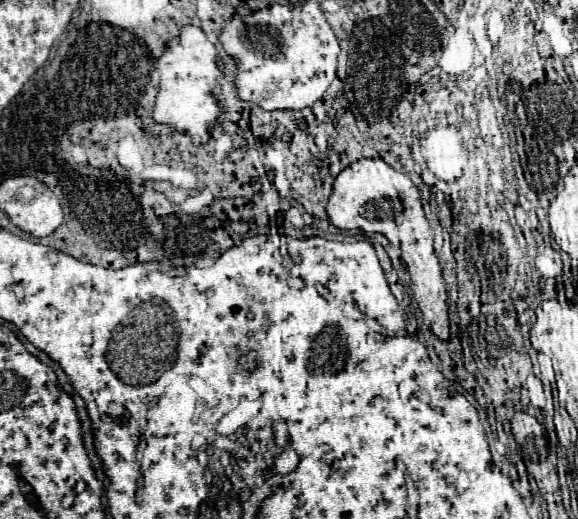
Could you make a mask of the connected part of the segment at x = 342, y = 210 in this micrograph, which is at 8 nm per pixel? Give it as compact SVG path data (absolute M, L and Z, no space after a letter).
M361 158L349 164L333 182L333 192L327 204L327 216L337 228L359 228L363 232L381 232L393 244L401 248L401 258L411 274L411 290L419 302L425 324L431 332L447 340L449 320L447 320L447 290L441 276L441 266L433 250L433 230L425 218L421 196L417 186L409 176L393 170L381 158Z

